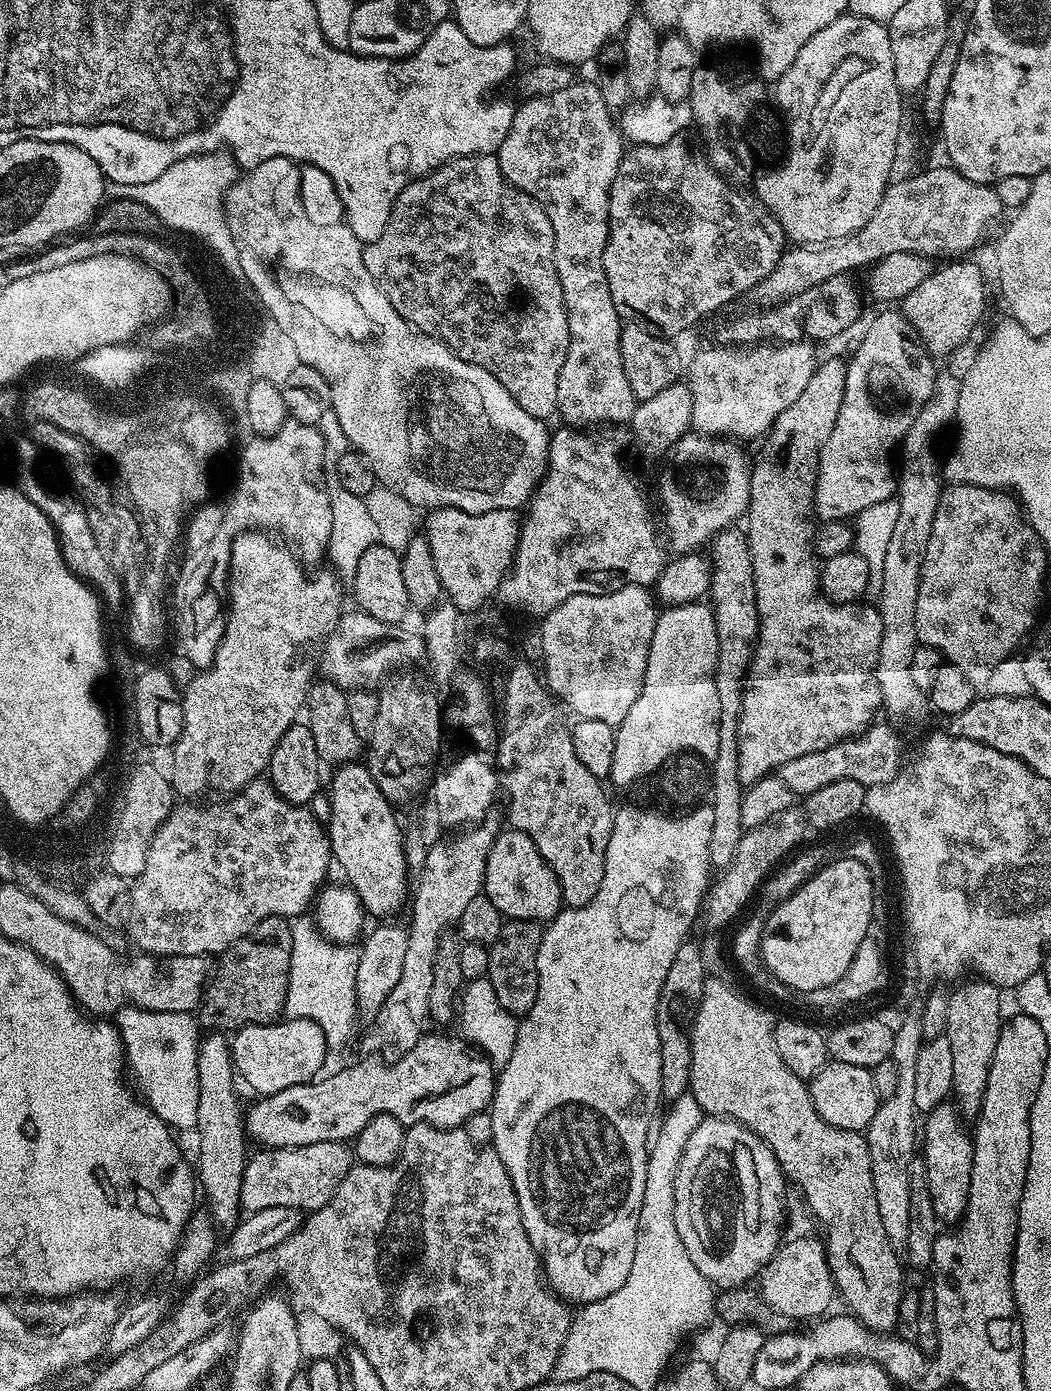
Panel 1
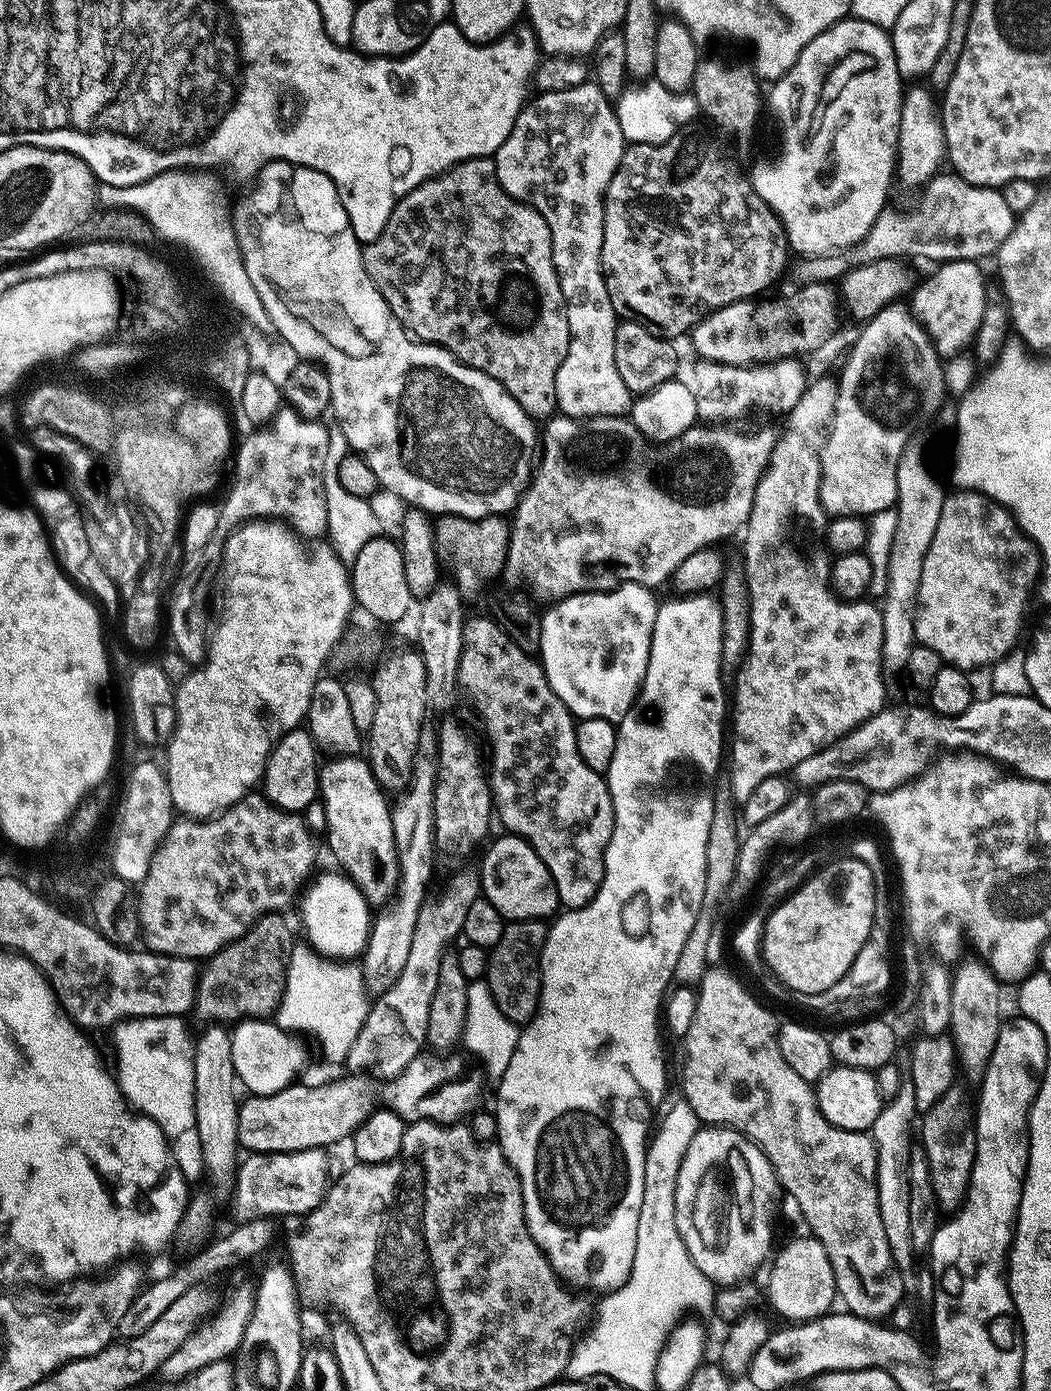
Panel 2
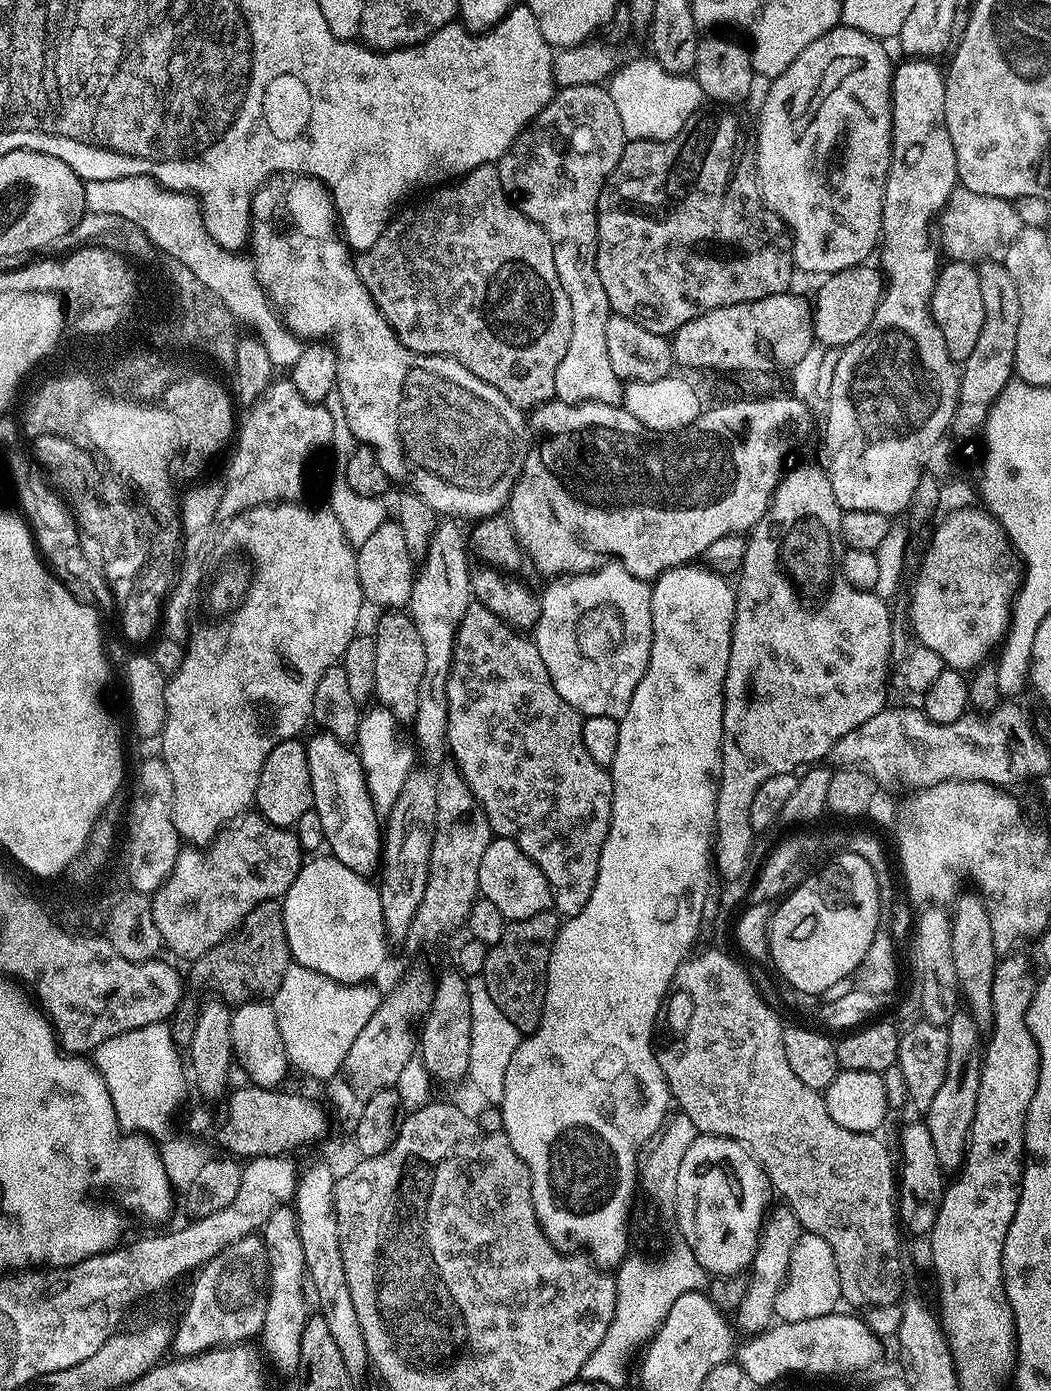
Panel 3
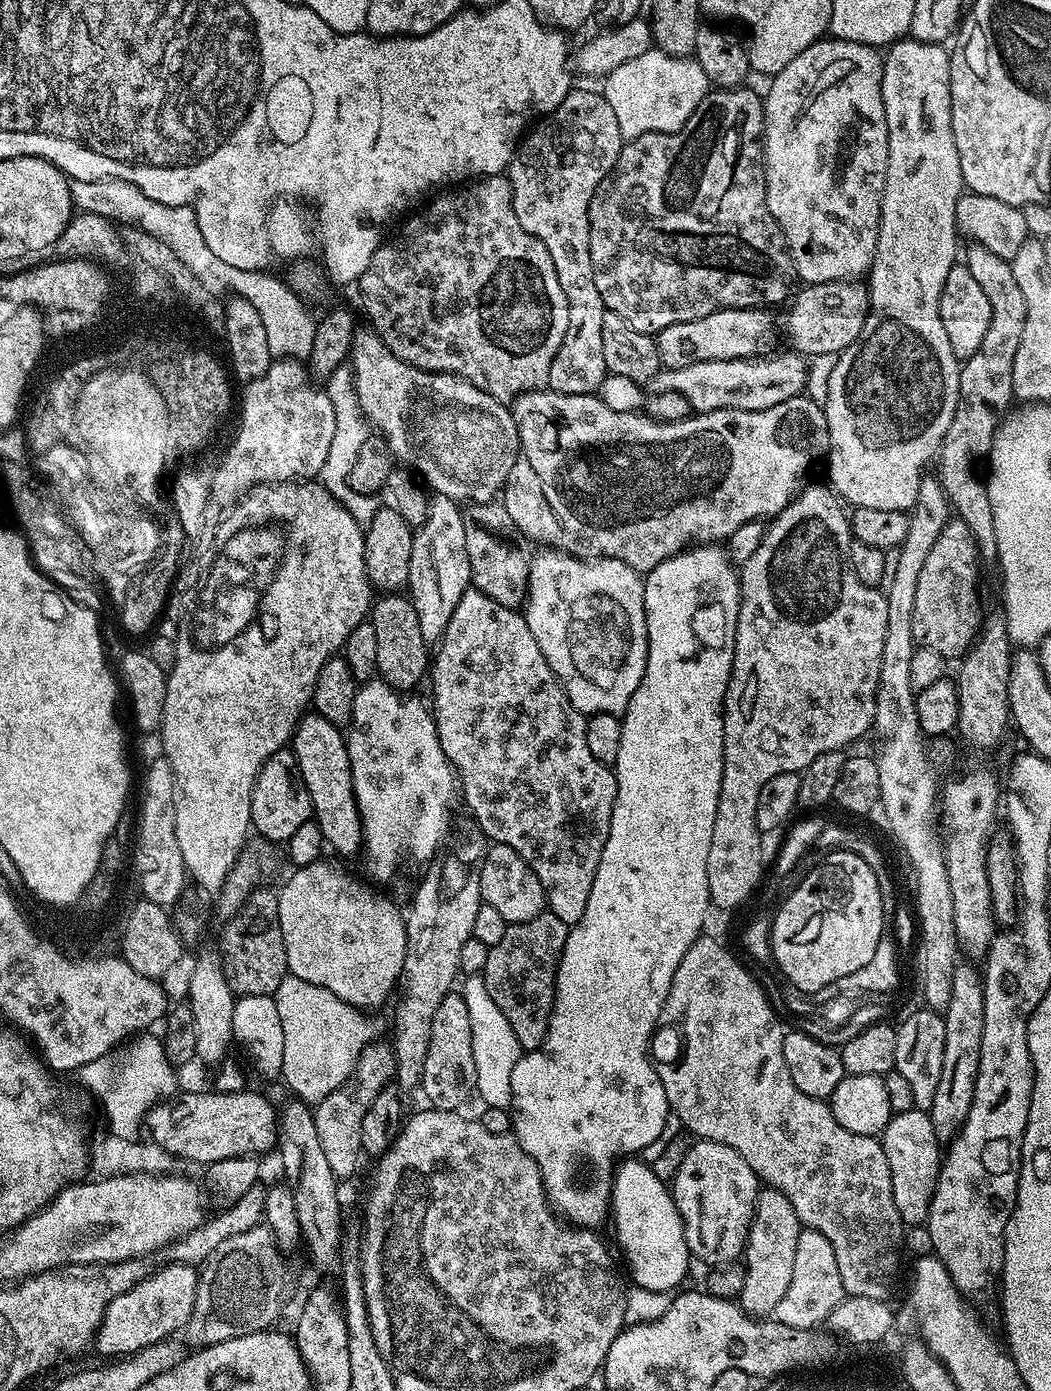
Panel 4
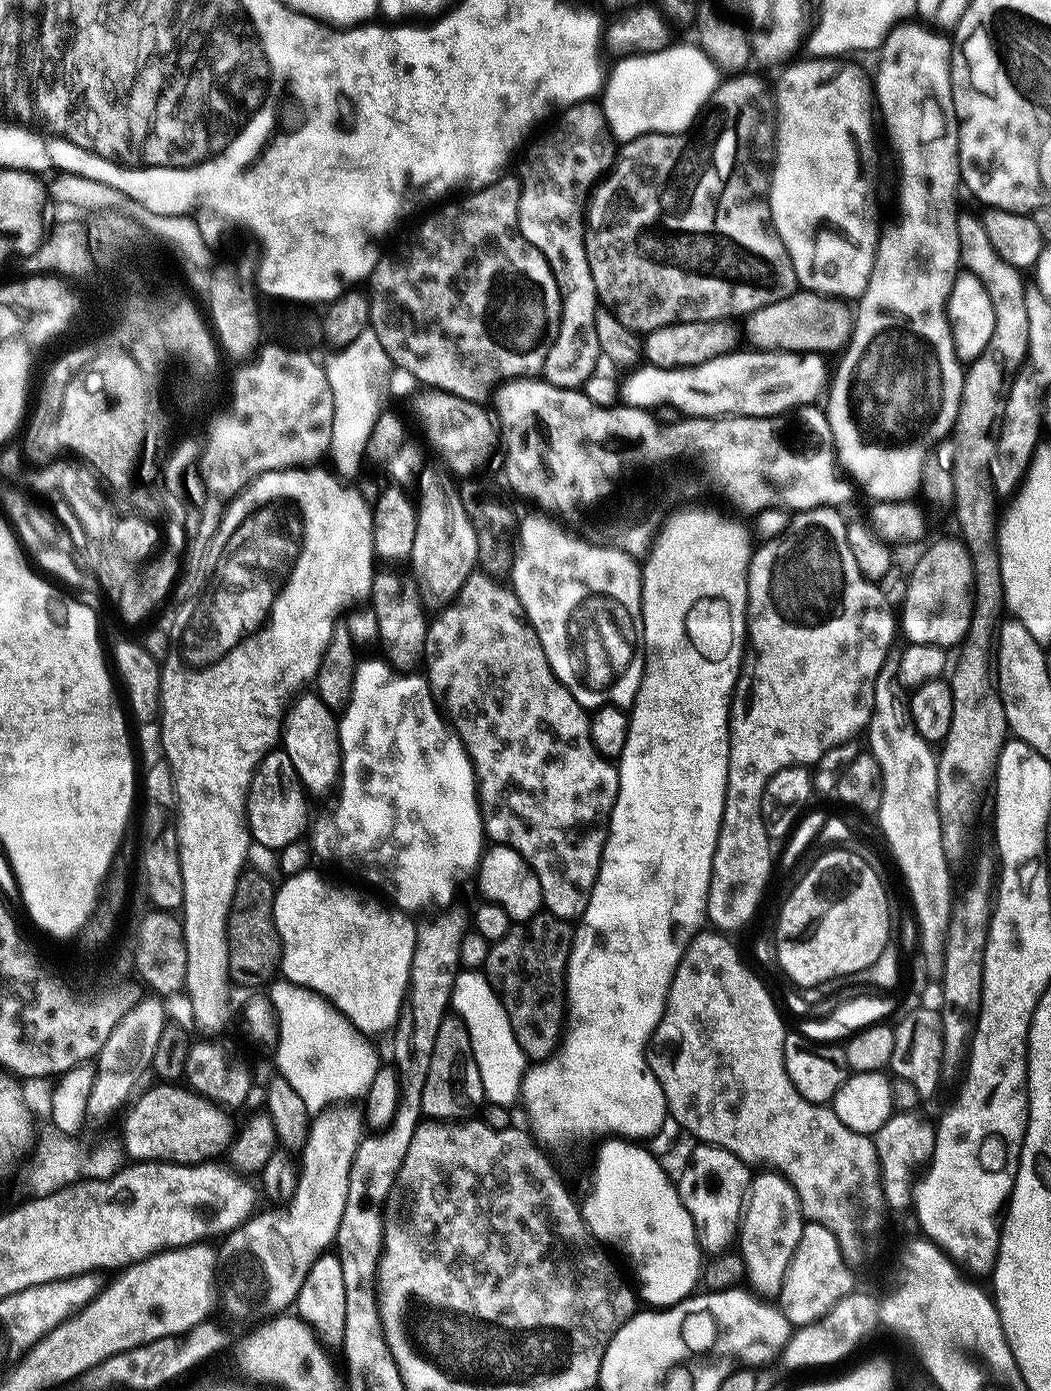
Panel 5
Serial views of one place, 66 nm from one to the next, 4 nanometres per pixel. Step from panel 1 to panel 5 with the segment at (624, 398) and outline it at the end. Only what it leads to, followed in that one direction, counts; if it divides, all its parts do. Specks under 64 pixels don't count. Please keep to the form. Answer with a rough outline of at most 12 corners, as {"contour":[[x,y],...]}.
{"contour":[[599,103],[563,109],[518,171],[520,233],[562,293],[542,379],[602,360],[586,205],[618,148]]}

